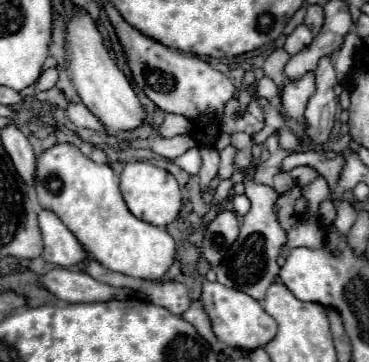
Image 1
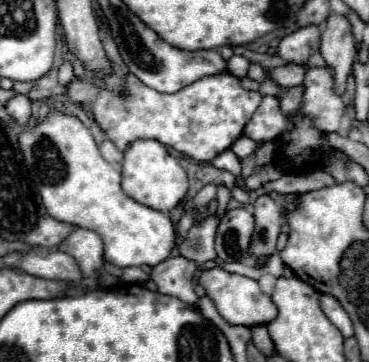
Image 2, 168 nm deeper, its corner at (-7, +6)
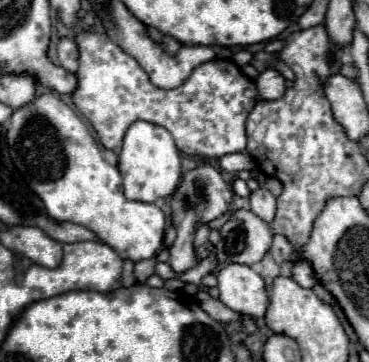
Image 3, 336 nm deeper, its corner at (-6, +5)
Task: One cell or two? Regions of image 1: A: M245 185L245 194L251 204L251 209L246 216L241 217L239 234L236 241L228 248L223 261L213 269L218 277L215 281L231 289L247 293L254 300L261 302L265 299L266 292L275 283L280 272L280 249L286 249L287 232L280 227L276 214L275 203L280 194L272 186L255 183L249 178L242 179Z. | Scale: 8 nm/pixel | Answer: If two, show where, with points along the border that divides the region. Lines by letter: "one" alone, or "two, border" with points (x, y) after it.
A: one

